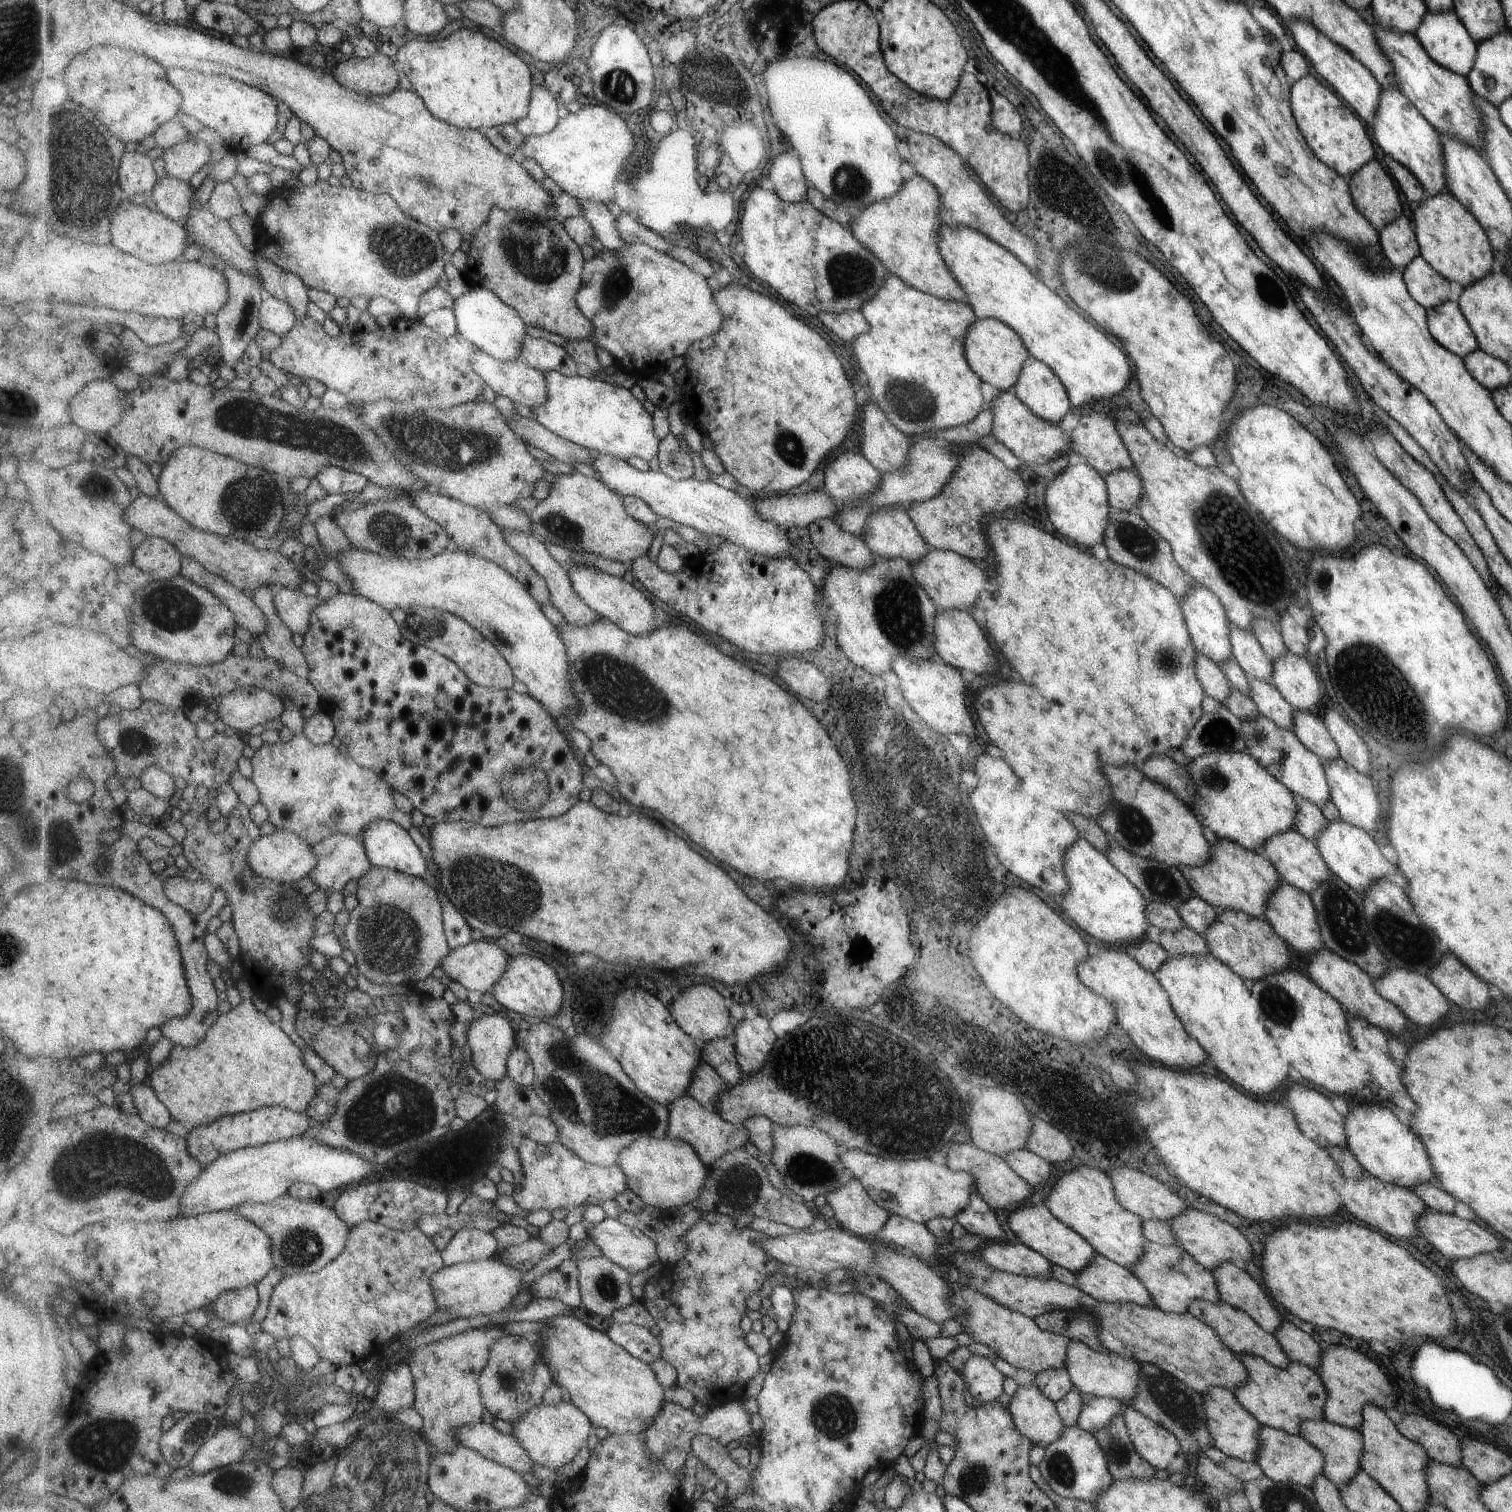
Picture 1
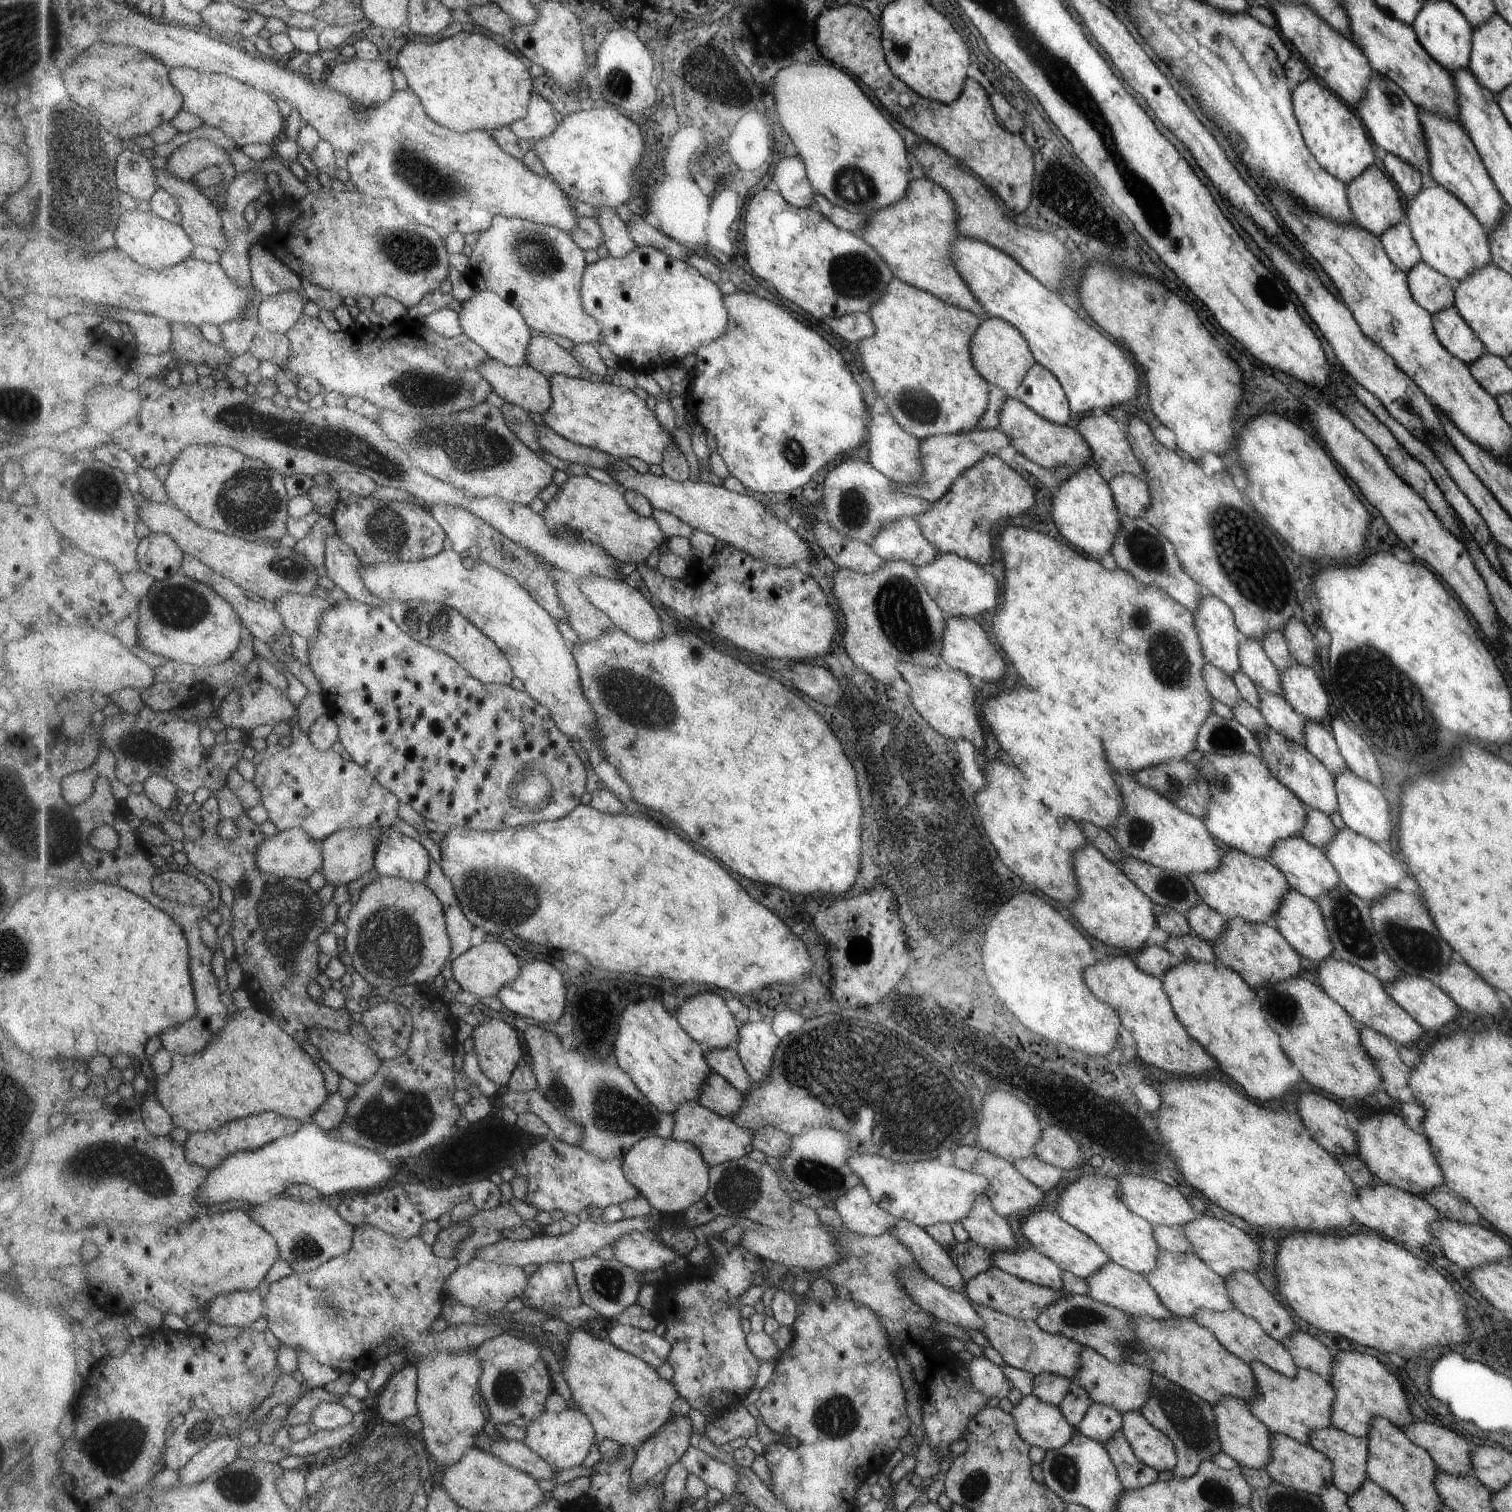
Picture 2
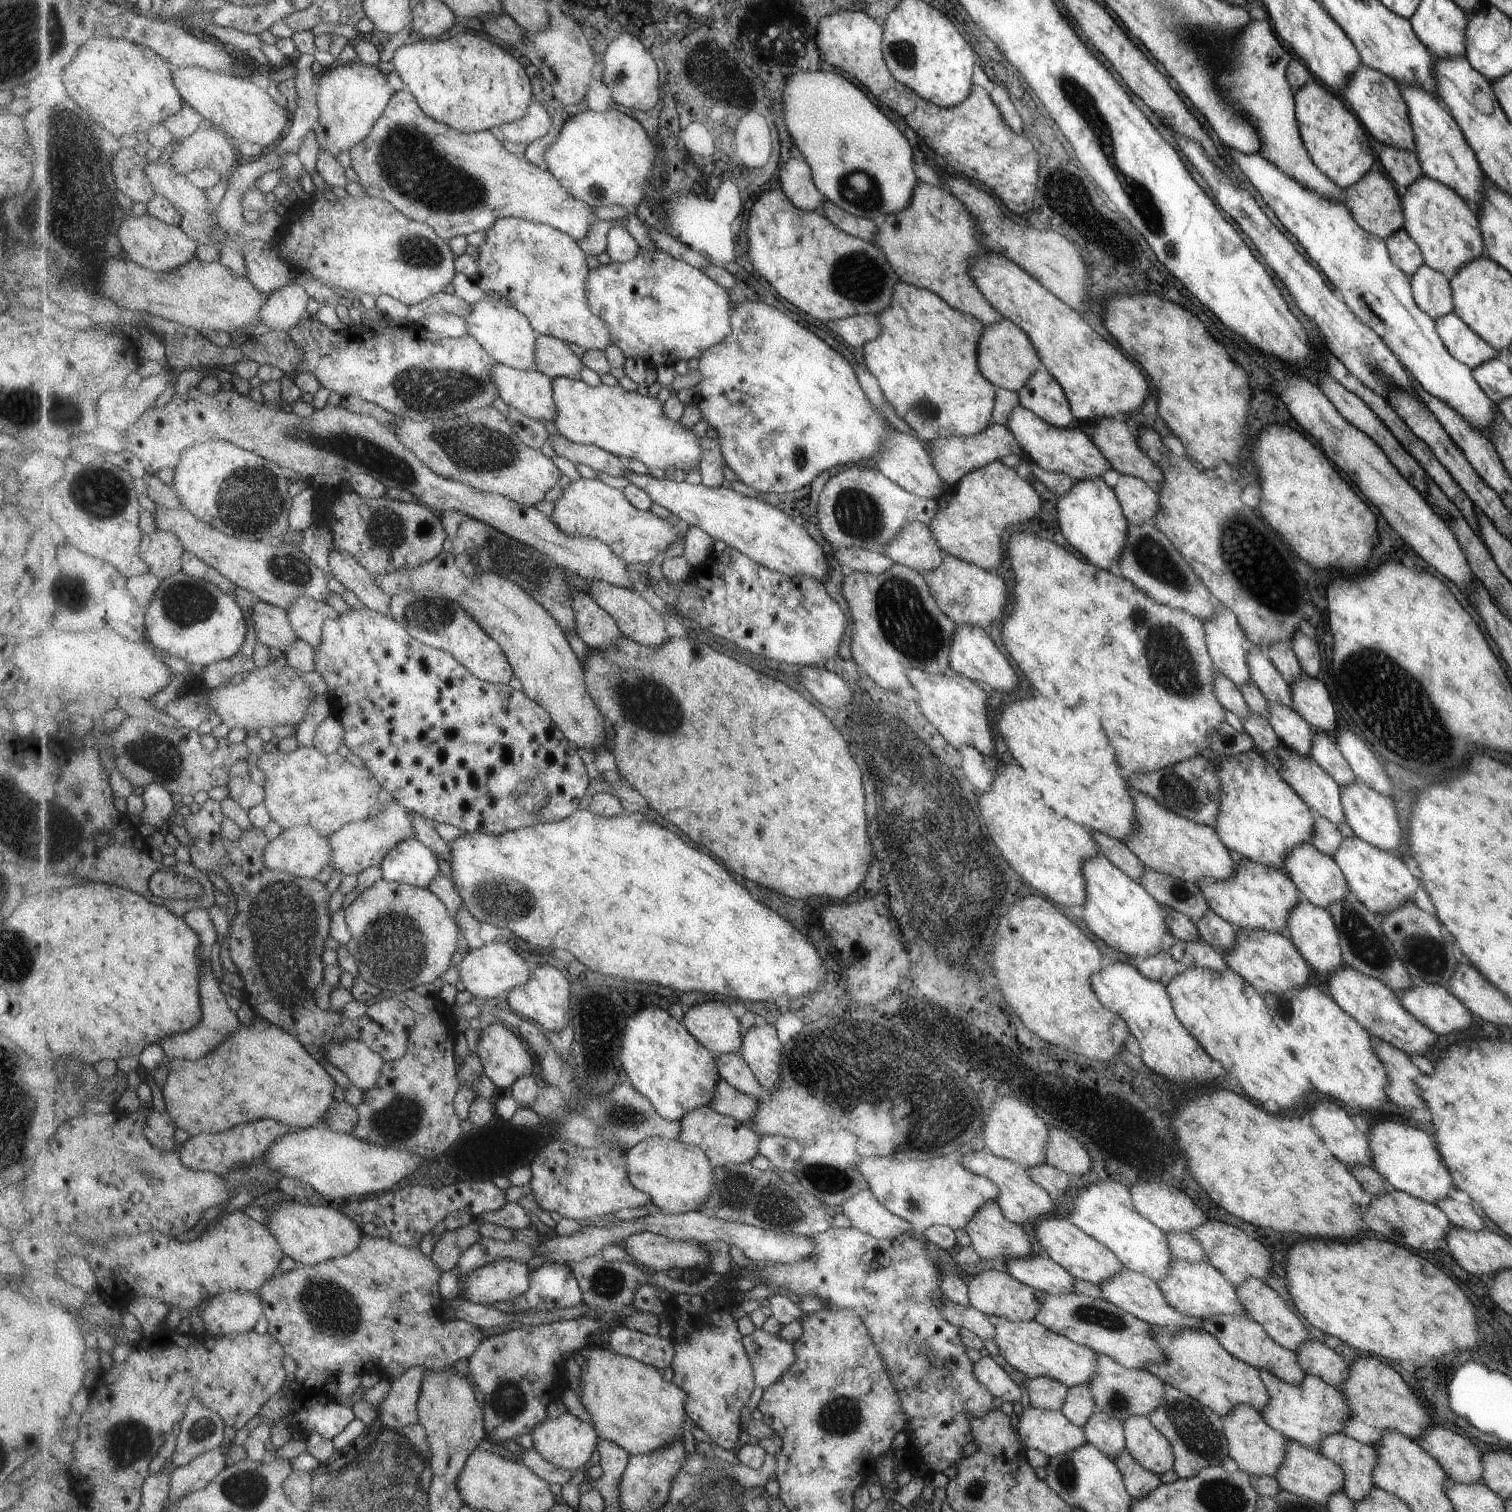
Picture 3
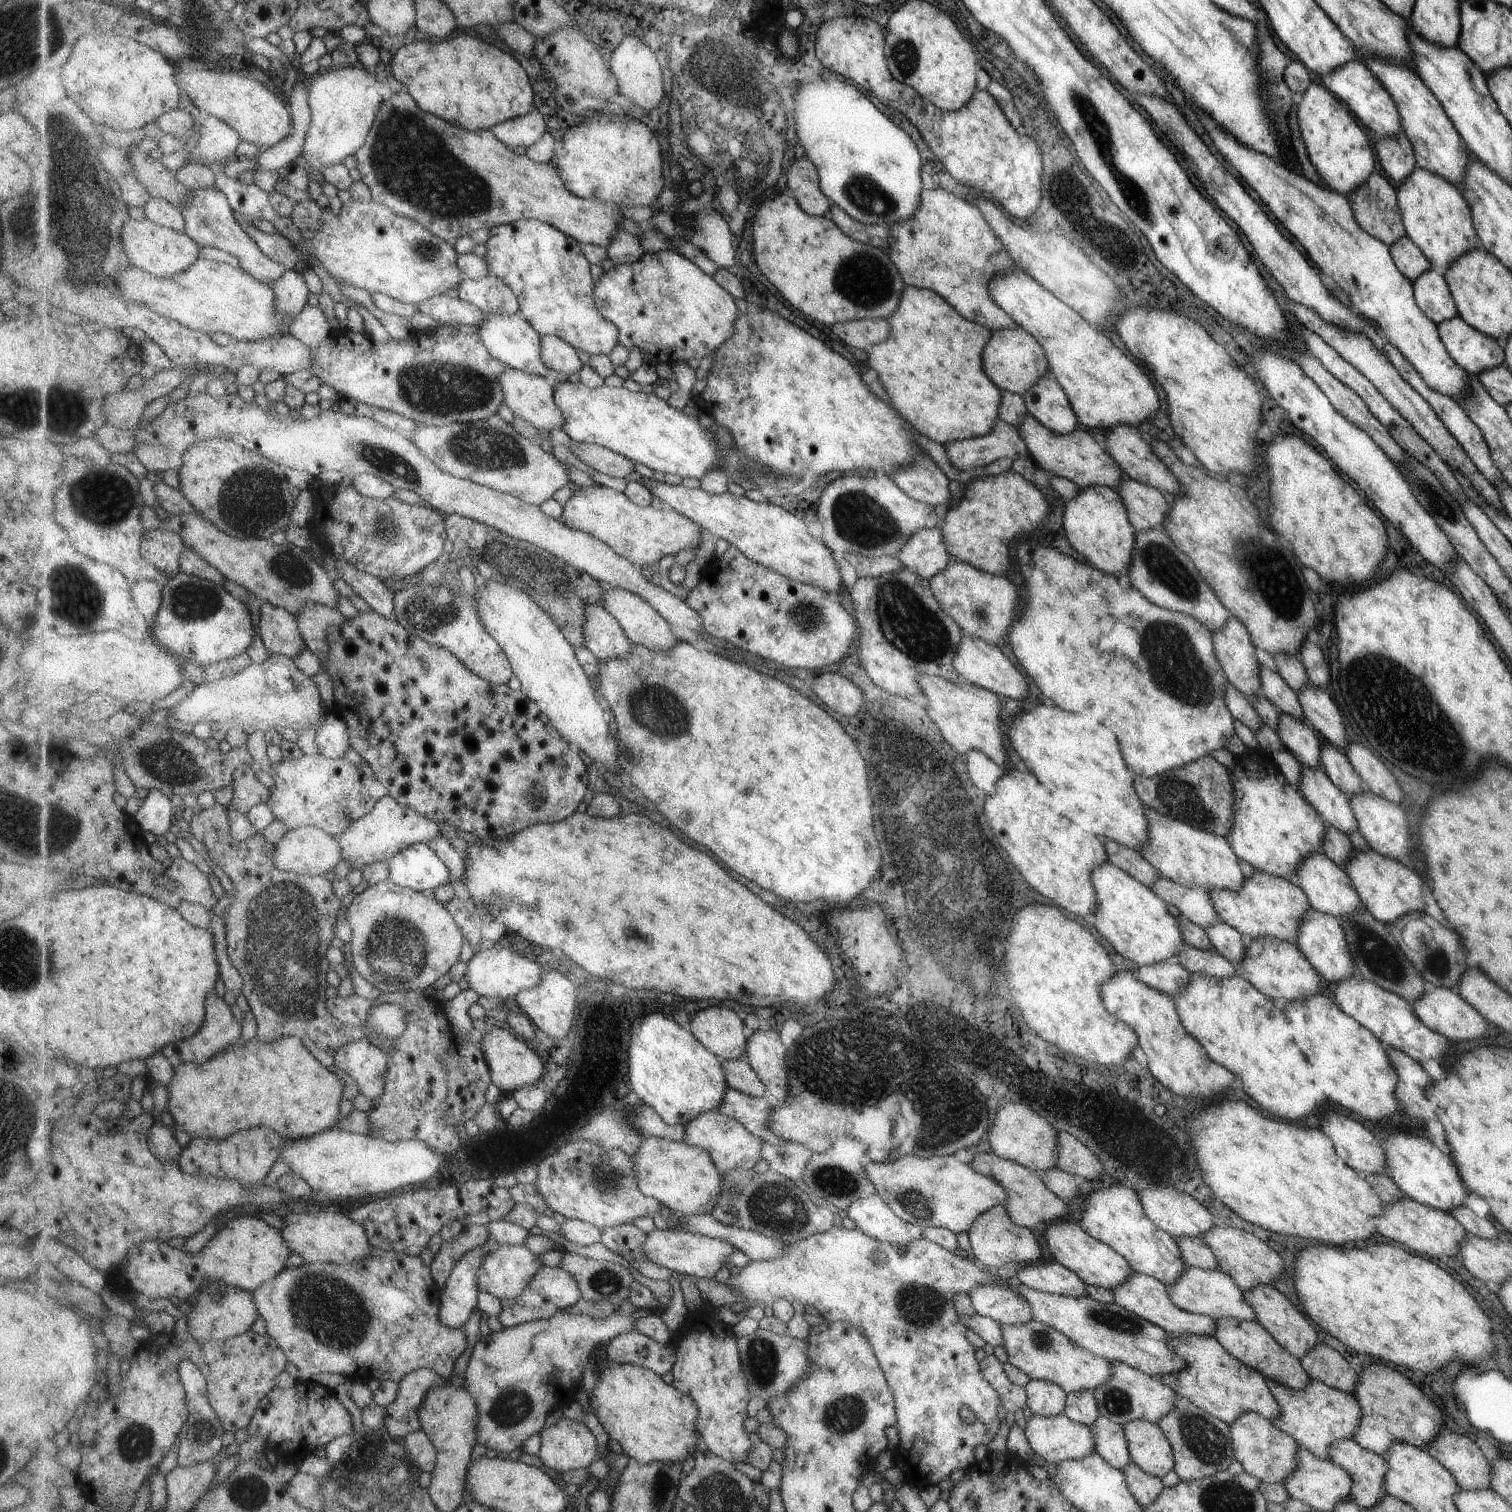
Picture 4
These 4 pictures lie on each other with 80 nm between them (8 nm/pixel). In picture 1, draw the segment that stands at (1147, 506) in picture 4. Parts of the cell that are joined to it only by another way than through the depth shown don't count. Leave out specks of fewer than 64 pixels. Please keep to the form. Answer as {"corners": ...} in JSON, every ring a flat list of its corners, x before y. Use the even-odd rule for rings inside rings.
{"corners":[[1119,468,1105,474,1109,506,1114,510,1135,510,1141,492,1141,481,1131,469]]}

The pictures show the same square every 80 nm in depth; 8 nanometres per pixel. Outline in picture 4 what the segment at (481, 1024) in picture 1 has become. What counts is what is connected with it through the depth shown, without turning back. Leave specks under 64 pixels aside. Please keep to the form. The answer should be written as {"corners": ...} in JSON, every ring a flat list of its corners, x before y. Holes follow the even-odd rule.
{"corners":[[488,1027,482,1037,481,1047,487,1057,493,1083,501,1090,502,1094,513,1094,523,1085,532,1085,533,1083,541,1085,542,1081,547,1081,543,1058,529,1048,526,1039,519,1040,515,1032,511,1034,505,1028]]}

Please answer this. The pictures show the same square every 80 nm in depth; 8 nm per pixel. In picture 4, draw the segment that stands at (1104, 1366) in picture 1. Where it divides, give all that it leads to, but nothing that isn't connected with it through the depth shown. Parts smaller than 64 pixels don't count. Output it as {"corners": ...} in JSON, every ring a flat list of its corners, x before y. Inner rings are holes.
{"corners":[[1110,1361,1109,1366,1110,1379,1092,1390,1099,1415,1118,1425,1124,1425,1135,1419,1156,1423,1160,1416,1166,1415,1171,1410,1175,1393,1158,1377,1152,1377,1119,1361]]}

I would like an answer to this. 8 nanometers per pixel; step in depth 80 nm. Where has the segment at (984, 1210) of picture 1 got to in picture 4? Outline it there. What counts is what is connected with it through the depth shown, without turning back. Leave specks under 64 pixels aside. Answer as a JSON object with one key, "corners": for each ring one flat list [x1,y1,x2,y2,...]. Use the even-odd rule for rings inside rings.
{"corners":[[995,1205,978,1215,968,1228,967,1234,971,1246,970,1256,983,1263,987,1270,993,1271,1009,1262,1017,1262,1020,1266,1028,1265,1039,1258,1039,1246,1033,1234,1025,1227,1015,1226,1001,1205]]}

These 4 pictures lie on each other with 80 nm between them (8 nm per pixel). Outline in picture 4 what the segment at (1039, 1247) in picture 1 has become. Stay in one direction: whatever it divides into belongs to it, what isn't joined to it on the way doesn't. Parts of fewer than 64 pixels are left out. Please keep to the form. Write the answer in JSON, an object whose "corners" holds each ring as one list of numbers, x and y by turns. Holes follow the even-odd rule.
{"corners":[[1073,1221,1051,1223,1043,1228,1042,1236,1044,1244,1053,1256,1054,1261,1074,1272,1077,1278,1085,1284,1112,1290,1114,1286,1118,1286,1129,1275,1135,1273,1127,1264,1127,1261,1118,1252,1115,1252,1110,1245,1095,1240,1094,1237,1083,1232,1083,1229]]}

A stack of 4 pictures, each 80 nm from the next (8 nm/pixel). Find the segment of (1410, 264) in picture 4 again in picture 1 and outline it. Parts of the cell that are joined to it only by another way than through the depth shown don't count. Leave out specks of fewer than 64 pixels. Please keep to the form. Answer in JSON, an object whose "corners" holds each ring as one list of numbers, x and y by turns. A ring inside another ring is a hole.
{"corners":[[1405,214,1378,231,1384,258,1401,271,1411,260,1417,258,1419,248,1415,244,1416,237,1413,236,1413,232]]}

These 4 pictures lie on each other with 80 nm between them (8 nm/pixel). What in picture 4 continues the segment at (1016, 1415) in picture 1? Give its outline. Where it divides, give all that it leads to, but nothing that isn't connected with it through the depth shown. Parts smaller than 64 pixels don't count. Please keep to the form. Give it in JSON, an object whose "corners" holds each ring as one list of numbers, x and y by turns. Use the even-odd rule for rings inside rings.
{"corners":[[1063,1413,1055,1416,1030,1416,1025,1421,1021,1434,1027,1439,1032,1452,1047,1462,1080,1459,1094,1450,1094,1439,1087,1425,1076,1423]]}

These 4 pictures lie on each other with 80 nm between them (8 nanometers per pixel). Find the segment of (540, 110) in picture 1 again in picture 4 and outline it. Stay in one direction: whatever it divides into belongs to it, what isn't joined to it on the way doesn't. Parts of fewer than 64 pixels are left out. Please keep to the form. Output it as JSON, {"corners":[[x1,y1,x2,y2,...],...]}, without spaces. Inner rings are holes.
{"corners":[[532,108,525,116,499,123,491,131,507,146,524,146,527,149,547,132,547,118,537,108]]}

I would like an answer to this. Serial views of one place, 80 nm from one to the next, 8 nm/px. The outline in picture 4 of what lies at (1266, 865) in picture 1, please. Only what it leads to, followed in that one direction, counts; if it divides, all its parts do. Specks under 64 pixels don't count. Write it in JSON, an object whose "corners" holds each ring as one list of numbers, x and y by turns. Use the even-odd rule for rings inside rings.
{"corners":[[1254,871,1243,879,1236,891,1212,888,1207,894,1219,920,1240,932,1245,941,1255,937,1275,937,1295,944,1302,914,1310,908,1306,893,1293,880,1261,871]]}

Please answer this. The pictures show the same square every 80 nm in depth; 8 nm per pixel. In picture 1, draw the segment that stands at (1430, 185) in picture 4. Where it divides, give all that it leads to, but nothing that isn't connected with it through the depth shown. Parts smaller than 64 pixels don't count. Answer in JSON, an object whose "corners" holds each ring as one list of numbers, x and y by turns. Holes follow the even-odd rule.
{"corners":[[1450,193,1426,196,1417,206,1409,209,1409,214,1419,244,1419,256,1445,280,1455,282,1463,289,1496,269,1485,230,1478,224,1477,218]]}

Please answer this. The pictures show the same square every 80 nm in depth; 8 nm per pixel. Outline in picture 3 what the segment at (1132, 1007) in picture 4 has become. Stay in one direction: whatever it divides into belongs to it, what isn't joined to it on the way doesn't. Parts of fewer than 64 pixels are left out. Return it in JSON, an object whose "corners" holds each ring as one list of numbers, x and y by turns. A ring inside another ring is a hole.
{"corners":[[1115,961,1111,962,1111,966,1103,968,1103,972,1095,974,1091,984,1095,984,1095,996,1103,1000,1103,1006,1111,1008,1111,1012,1127,1020,1127,1028,1131,1028,1130,1034,1135,1036,1139,1044,1139,1056,1153,1072,1193,1086,1203,1086,1225,1074,1221,1064,1205,1054,1202,1045,1183,1028,1174,1015,1173,1004,1163,983,1149,980,1137,968,1125,962]]}

